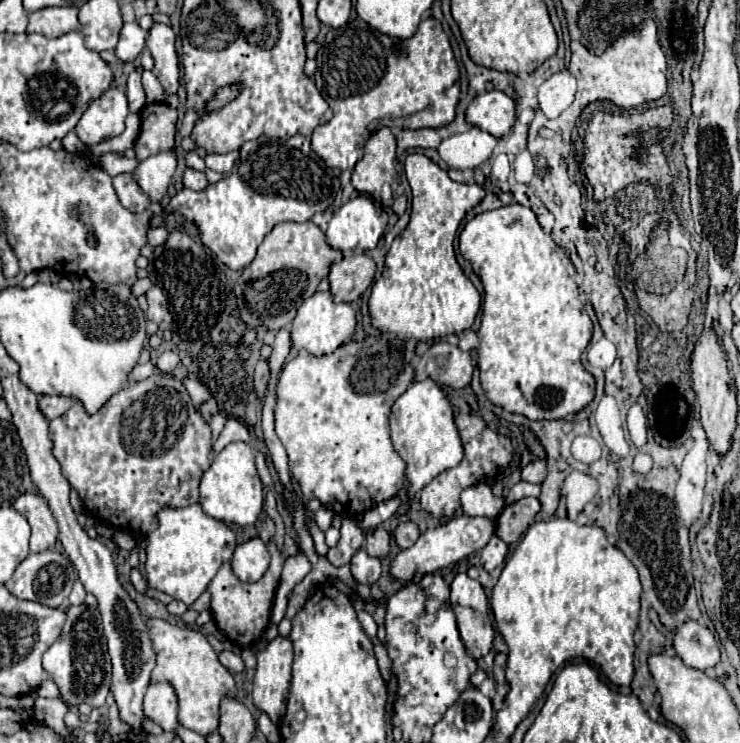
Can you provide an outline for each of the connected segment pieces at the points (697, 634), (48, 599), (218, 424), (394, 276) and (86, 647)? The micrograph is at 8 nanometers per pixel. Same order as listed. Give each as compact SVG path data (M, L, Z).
M685 622L675 638L673 638L673 648L677 652L677 656L691 668L695 670L707 670L719 664L721 652L717 646L717 640L713 636L713 632L709 632L707 628L699 626L697 622Z
M45 550L39 554L29 554L17 566L13 578L5 584L5 588L19 600L31 600L49 608L61 608L63 604L67 604L67 598L71 594L75 580L77 576L75 576L75 566L71 564L71 560L67 560L67 556L57 550Z
M220 413L214 414L213 418L211 418L211 422L209 425L212 429L212 446L211 446L211 454L214 453L213 445L216 442L217 438L219 437L221 431L223 430L226 423L226 417Z
M423 154L407 156L405 174L413 190L411 220L391 244L385 270L373 284L369 298L373 326L381 332L395 332L405 340L431 340L463 332L473 326L481 308L481 294L457 264L453 240L467 210L485 198L485 190L477 184L453 182L447 170L441 170Z
M79 604L67 608L67 620L59 640L45 652L43 668L51 674L61 690L61 698L67 706L75 708L81 702L87 702L93 708L105 704L111 684L111 660L107 656L107 640L103 636L101 614L97 608Z

